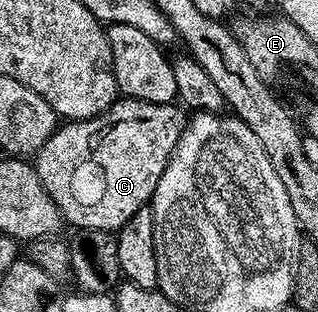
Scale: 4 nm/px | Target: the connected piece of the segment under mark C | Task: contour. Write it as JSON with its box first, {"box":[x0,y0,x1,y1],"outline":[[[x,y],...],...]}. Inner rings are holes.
{"box":[34,96,185,232],"outline":[[[127,96],[117,97],[116,101],[98,116],[83,120],[65,121],[63,125],[52,133],[50,140],[46,140],[46,144],[42,144],[42,148],[34,155],[34,165],[38,172],[38,180],[42,180],[42,188],[46,188],[46,192],[50,192],[50,200],[54,200],[54,204],[60,210],[61,219],[67,225],[69,222],[72,228],[76,230],[110,230],[119,232],[126,224],[126,220],[130,220],[130,216],[134,216],[134,212],[138,212],[143,206],[151,203],[152,193],[156,191],[158,180],[162,180],[162,172],[166,172],[166,164],[172,158],[172,153],[182,136],[185,125],[185,111],[172,102],[147,102],[146,100],[138,100]]]}

